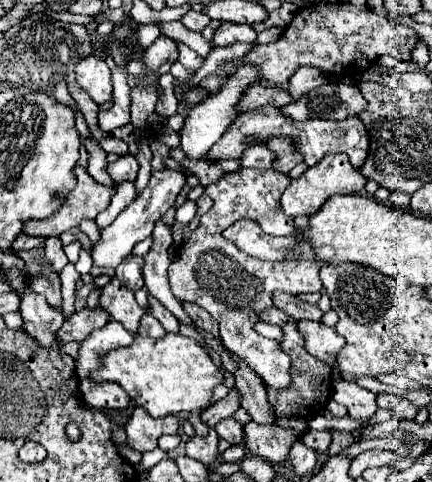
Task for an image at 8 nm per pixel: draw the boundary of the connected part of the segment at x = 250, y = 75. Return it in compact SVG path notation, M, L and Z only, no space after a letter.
M242 66L242 68L226 82L226 86L224 86L218 94L206 98L204 102L196 104L196 106L190 110L190 114L188 114L188 118L186 118L186 124L184 124L184 128L182 128L182 132L180 132L180 148L182 148L190 158L202 158L202 156L206 156L206 152L214 146L214 142L220 140L220 136L224 134L224 130L238 118L238 112L236 112L238 100L242 98L244 90L246 90L248 86L252 86L254 82L258 82L258 70L256 70L254 66Z

